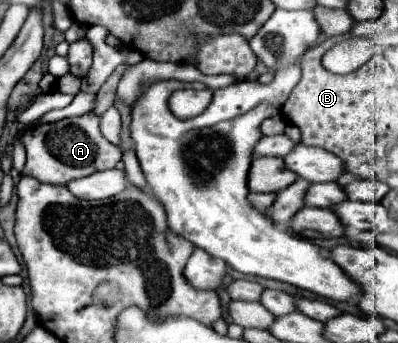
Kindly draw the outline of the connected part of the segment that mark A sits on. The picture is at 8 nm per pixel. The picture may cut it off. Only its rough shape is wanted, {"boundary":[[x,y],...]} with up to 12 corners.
{"boundary":[[94,112],[22,134],[22,174],[56,186],[114,168]]}

